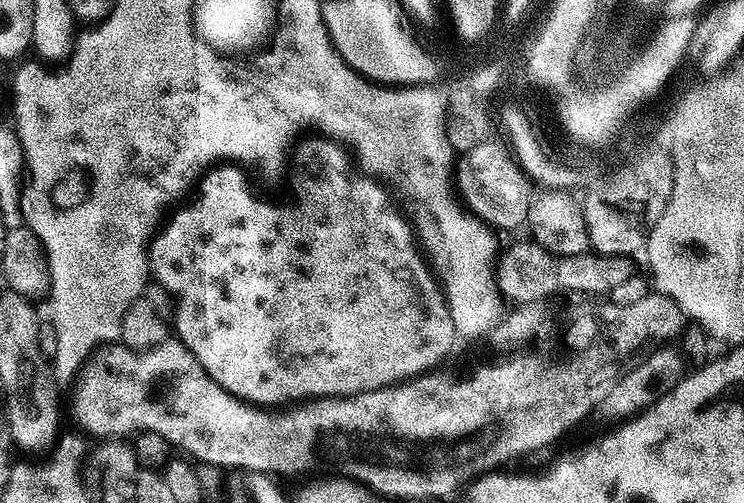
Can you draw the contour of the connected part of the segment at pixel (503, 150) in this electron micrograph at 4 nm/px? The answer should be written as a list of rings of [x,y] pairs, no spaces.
[[[496,138],[487,140],[478,146],[474,146],[469,152],[463,153],[461,160],[464,161],[461,164],[459,161],[458,169],[454,174],[454,182],[458,187],[463,203],[486,224],[501,230],[500,228],[516,228],[519,224],[521,227],[527,221],[528,211],[534,199],[534,191],[532,192],[534,184],[527,173],[523,171],[515,156],[513,156],[509,145],[504,142],[499,144],[498,140]]]

